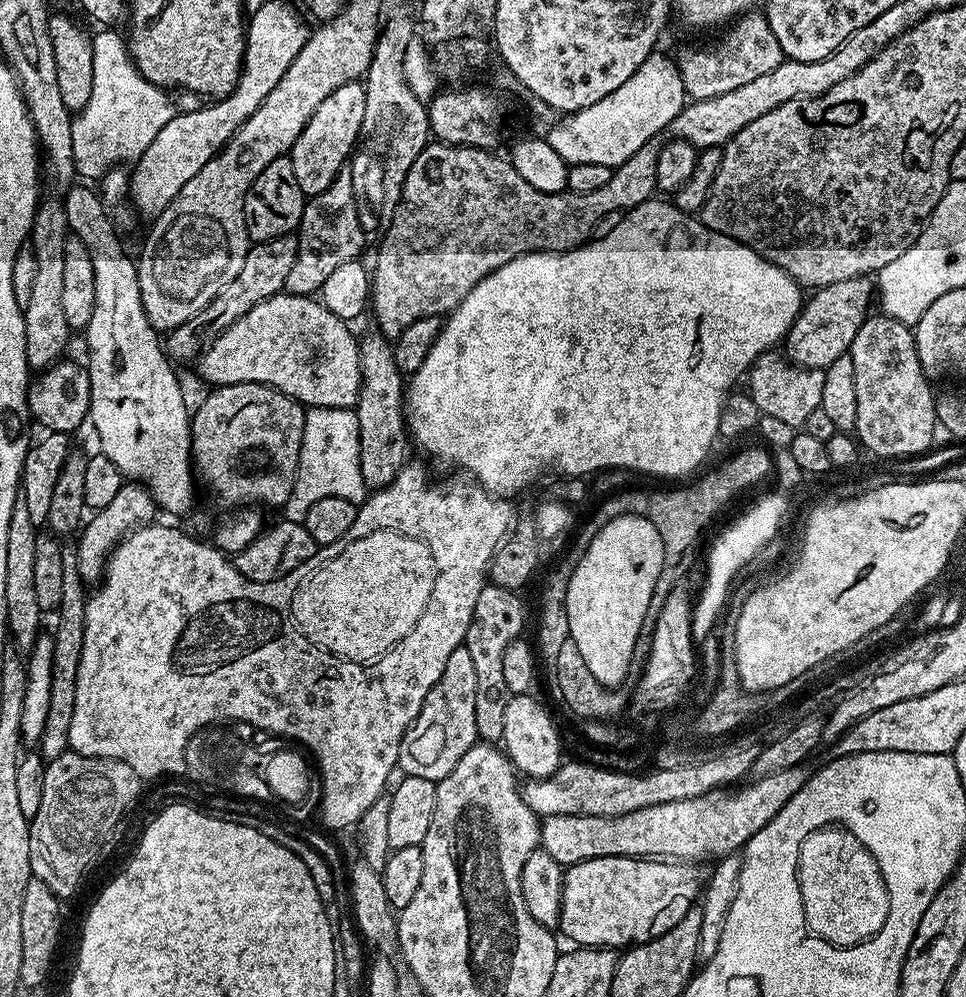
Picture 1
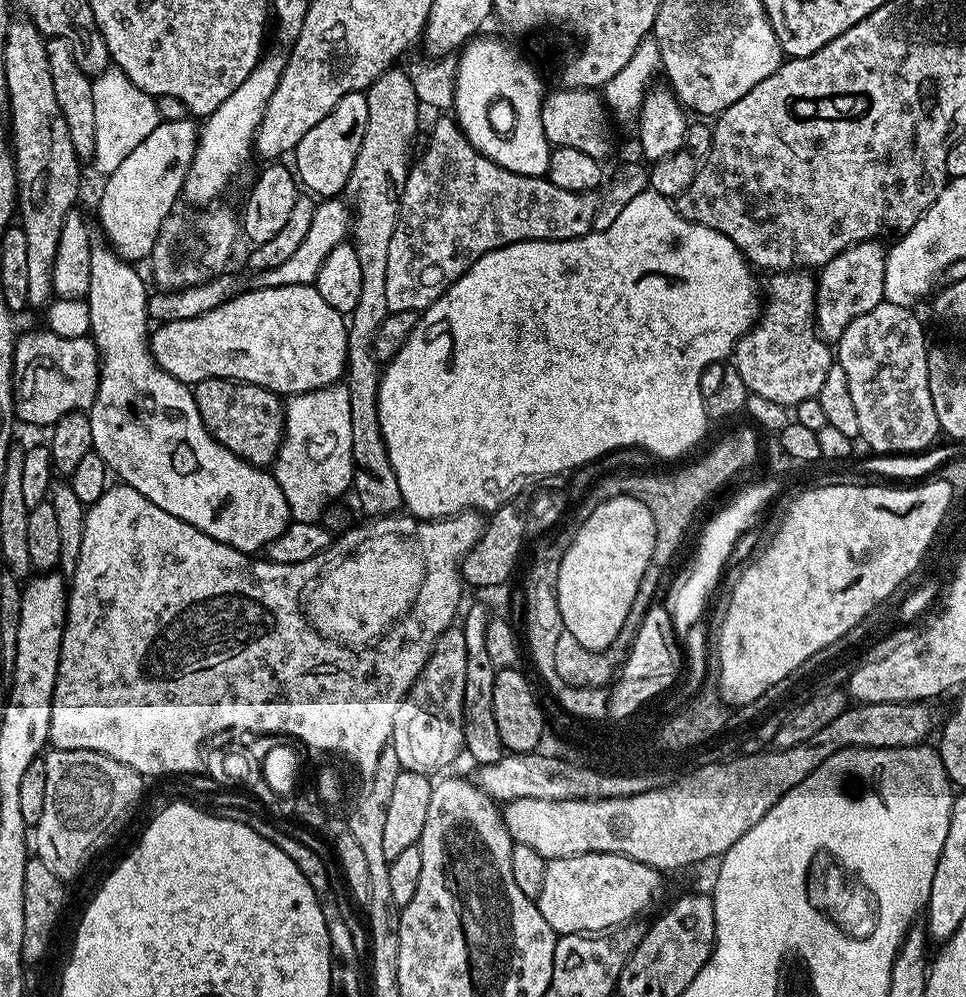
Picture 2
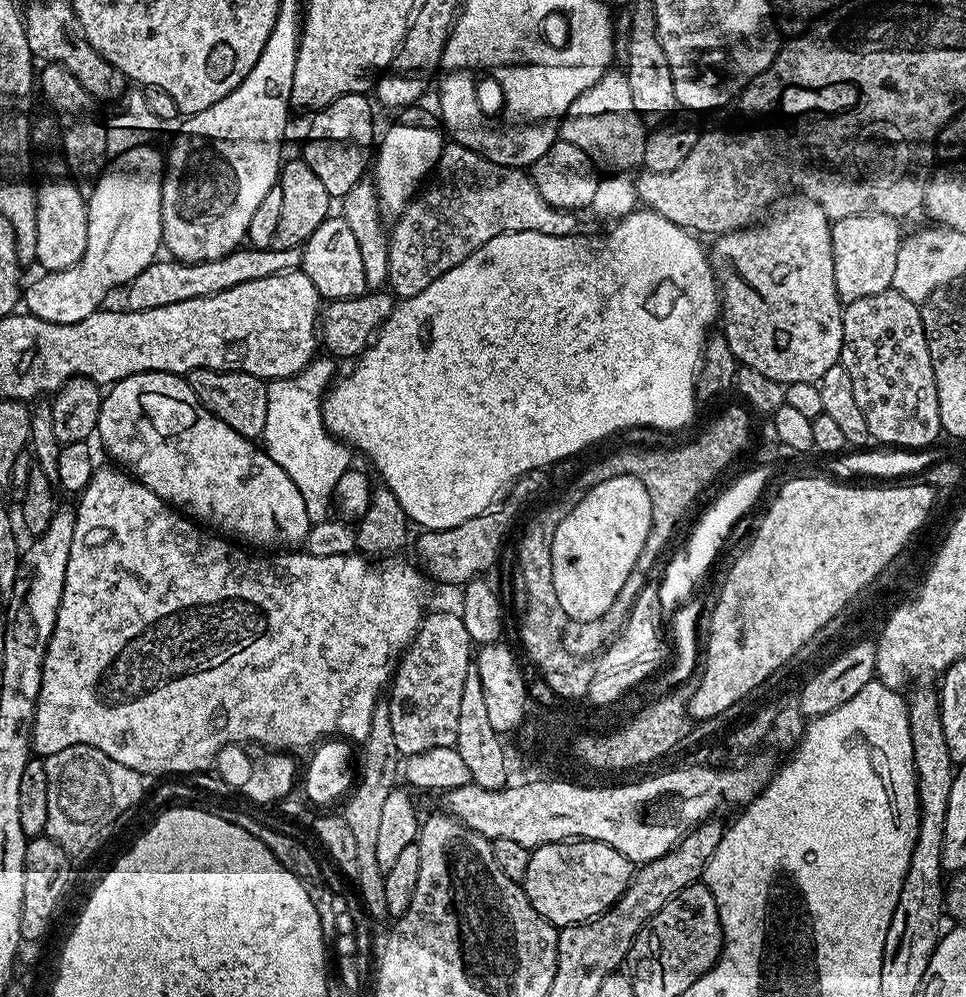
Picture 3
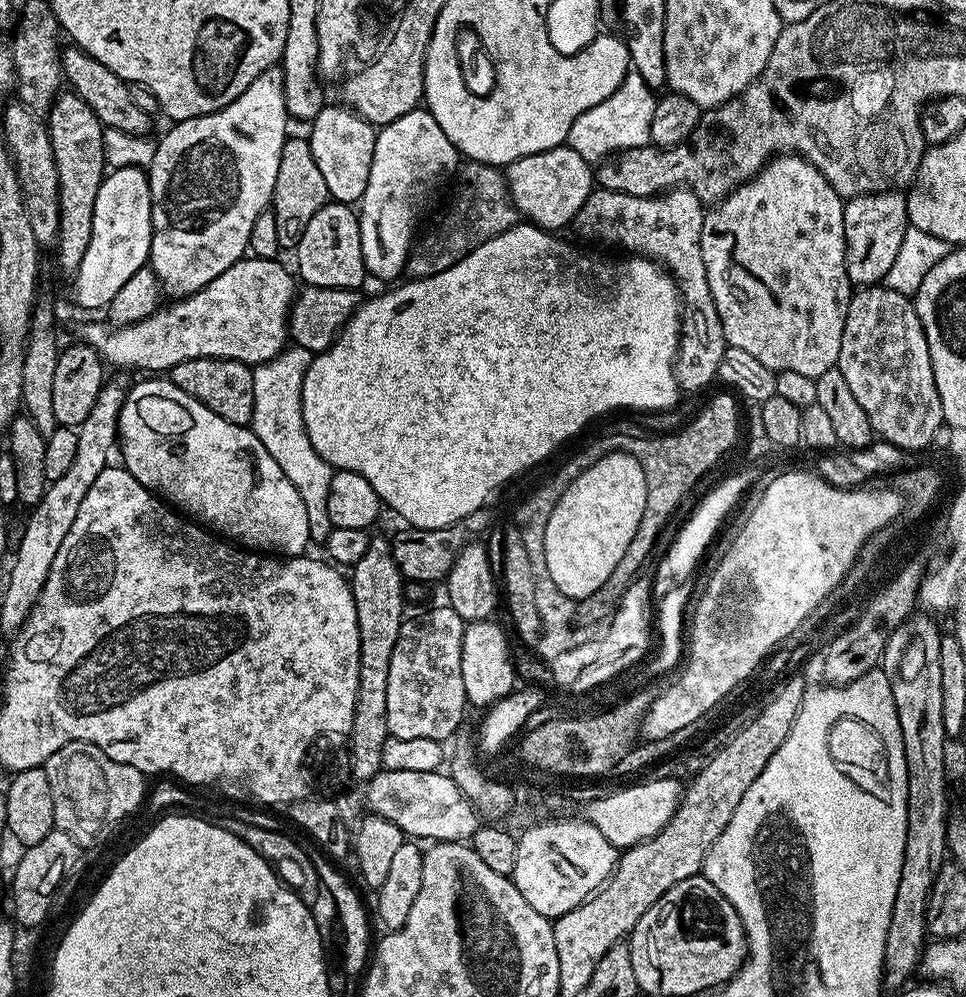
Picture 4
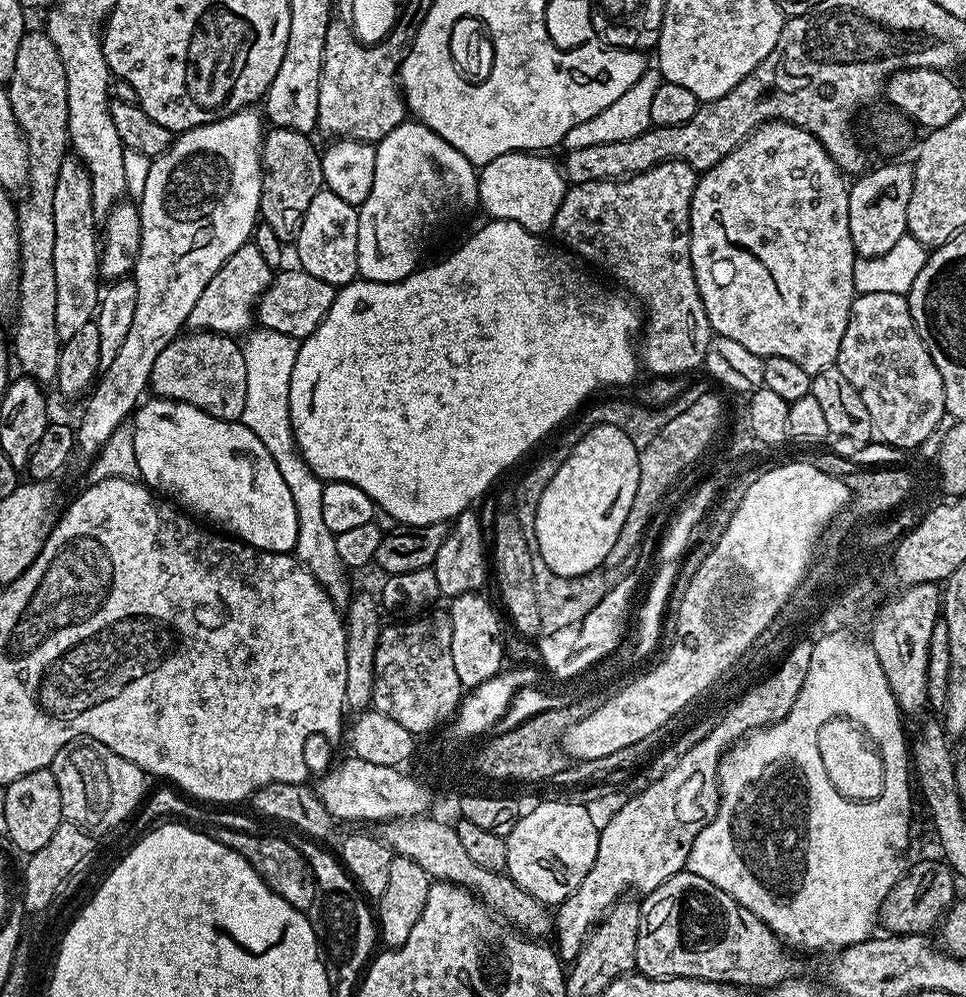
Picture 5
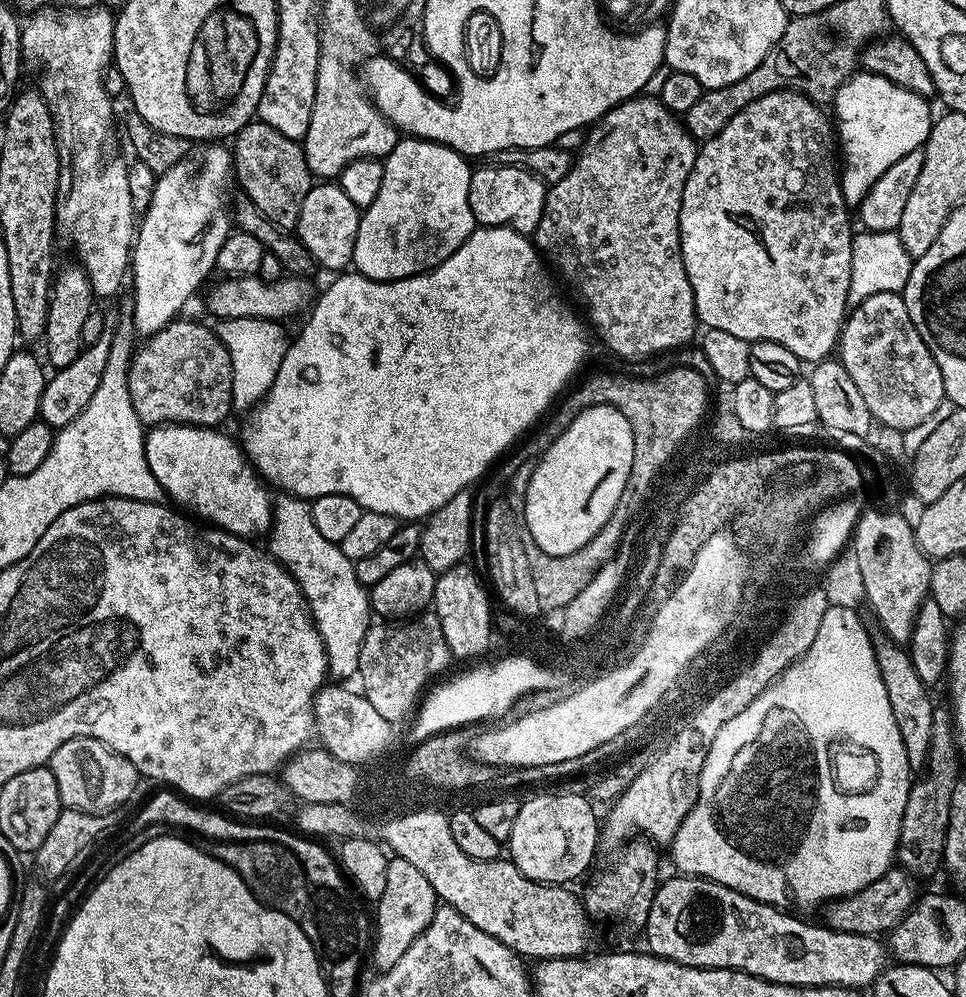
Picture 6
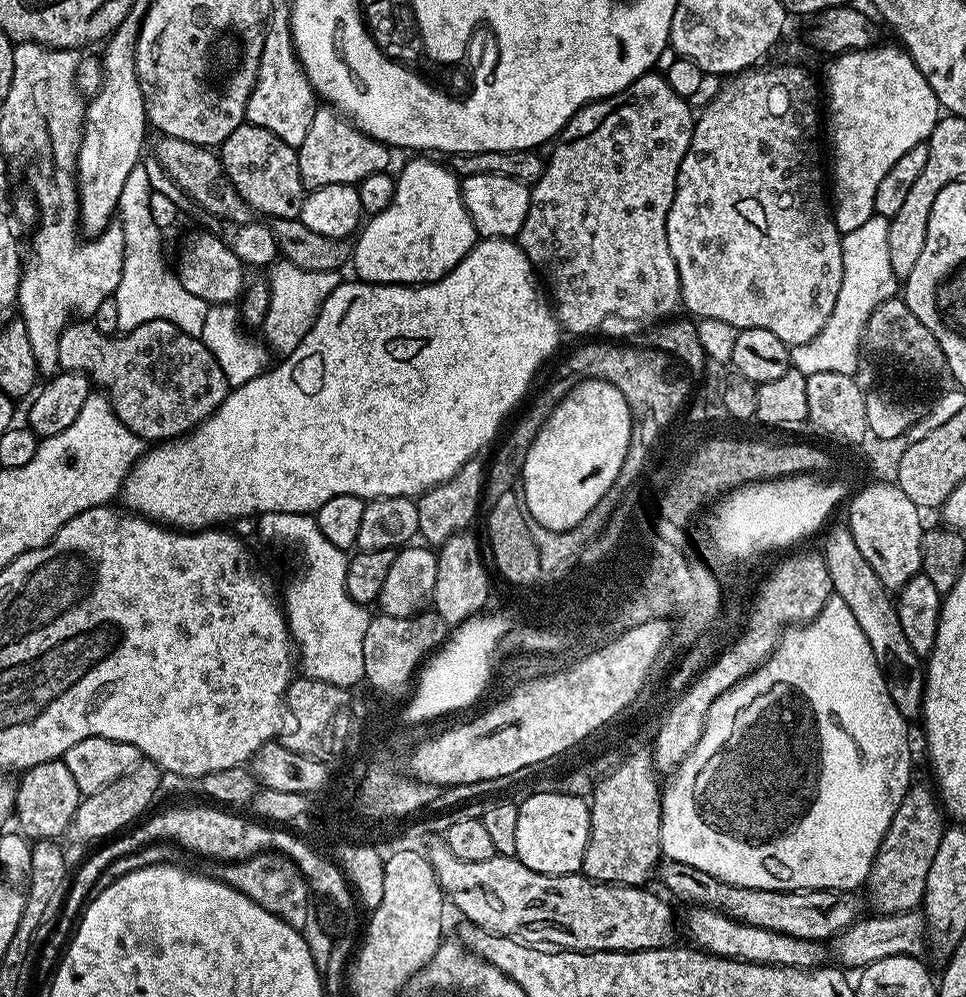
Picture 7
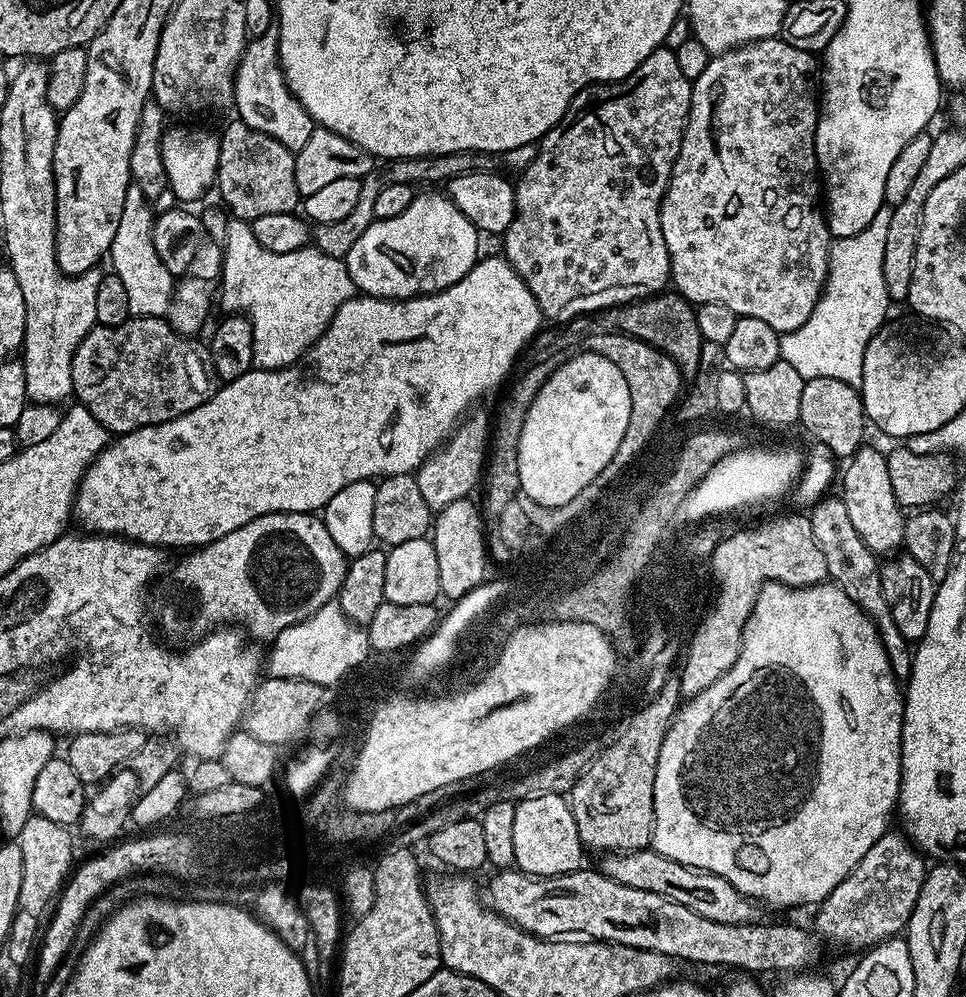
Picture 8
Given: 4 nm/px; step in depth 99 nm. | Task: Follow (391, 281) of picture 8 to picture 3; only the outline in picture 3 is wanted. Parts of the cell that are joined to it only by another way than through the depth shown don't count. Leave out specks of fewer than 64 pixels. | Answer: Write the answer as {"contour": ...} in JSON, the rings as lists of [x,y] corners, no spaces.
{"contour":[[[424,116],[420,124],[396,124],[381,140],[379,137],[378,147],[374,152],[374,183],[380,199],[380,211],[385,217],[400,216],[412,197],[417,195],[426,177],[435,169],[446,143],[445,133],[437,128],[432,125],[430,117]]]}

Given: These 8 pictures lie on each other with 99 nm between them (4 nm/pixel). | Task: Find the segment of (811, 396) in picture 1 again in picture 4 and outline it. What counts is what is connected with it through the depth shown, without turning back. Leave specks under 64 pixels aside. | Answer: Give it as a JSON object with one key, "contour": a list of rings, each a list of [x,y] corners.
{"contour":[[[777,154],[746,184],[739,184],[729,196],[704,213],[702,222],[702,262],[706,262],[706,278],[710,282],[710,294],[714,294],[714,306],[718,306],[718,318],[722,322],[724,338],[729,348],[746,350],[746,354],[758,358],[762,366],[771,372],[795,370],[813,378],[826,374],[826,370],[837,367],[836,359],[842,346],[842,334],[846,326],[848,304],[854,295],[852,279],[846,270],[846,242],[844,241],[845,197],[836,193],[837,189],[818,169],[795,154]]]}

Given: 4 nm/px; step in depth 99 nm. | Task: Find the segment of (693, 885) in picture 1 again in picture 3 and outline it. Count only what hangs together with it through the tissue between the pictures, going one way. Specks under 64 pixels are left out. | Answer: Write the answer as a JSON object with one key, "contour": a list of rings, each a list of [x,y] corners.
{"contour":[[[597,840],[583,841],[584,856],[579,856],[572,846],[545,844],[528,857],[522,887],[526,898],[551,924],[567,926],[582,924],[604,915],[612,905],[620,901],[620,895],[628,889],[634,875],[634,865],[614,846],[606,846]]]}

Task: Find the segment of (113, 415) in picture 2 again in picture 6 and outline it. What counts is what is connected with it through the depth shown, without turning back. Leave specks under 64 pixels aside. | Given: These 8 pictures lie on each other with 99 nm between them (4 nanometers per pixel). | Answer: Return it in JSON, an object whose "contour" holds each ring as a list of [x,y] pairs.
{"contour":[[[162,424],[153,427],[144,437],[150,470],[164,487],[165,493],[169,497],[173,496],[177,505],[185,504],[180,506],[185,509],[193,508],[201,521],[226,532],[233,532],[236,536],[263,537],[274,524],[274,496],[267,492],[269,489],[265,481],[257,472],[256,465],[248,459],[243,447],[237,441],[235,444],[226,433],[220,431],[224,430],[197,428],[194,424]]]}

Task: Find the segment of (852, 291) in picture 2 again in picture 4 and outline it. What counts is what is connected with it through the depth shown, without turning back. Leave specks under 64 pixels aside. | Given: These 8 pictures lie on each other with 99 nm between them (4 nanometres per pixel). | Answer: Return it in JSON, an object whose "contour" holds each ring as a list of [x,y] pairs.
{"contour":[[[900,190],[869,192],[852,196],[844,206],[844,241],[846,242],[846,270],[856,286],[876,286],[890,270],[902,238],[910,227],[908,197]]]}

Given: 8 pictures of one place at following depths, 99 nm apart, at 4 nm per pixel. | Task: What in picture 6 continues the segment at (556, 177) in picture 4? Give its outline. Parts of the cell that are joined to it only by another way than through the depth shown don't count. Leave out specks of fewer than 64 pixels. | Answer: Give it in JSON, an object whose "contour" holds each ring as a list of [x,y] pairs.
{"contour":[[[510,166],[487,167],[480,169],[477,167],[470,178],[470,210],[474,214],[477,225],[486,228],[503,228],[507,226],[524,236],[531,237],[542,218],[546,185],[534,174],[530,174],[527,168],[511,168]]]}

